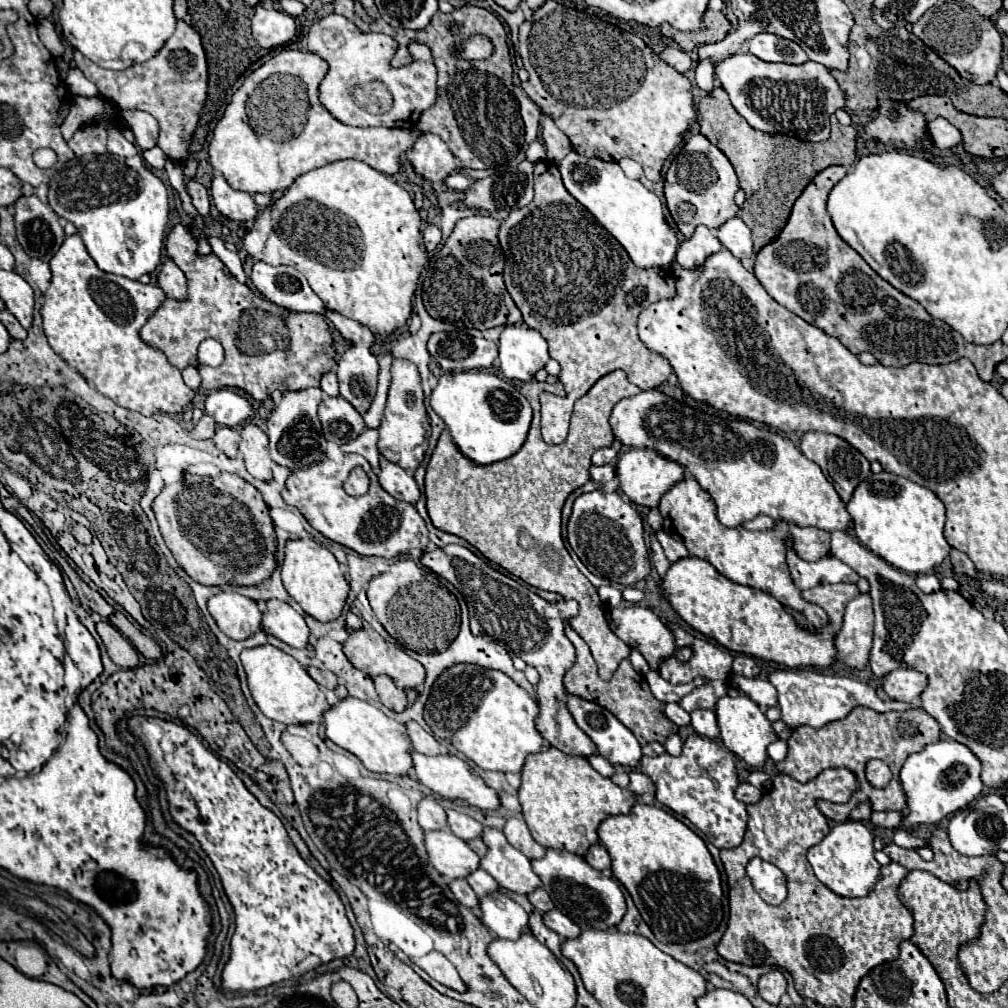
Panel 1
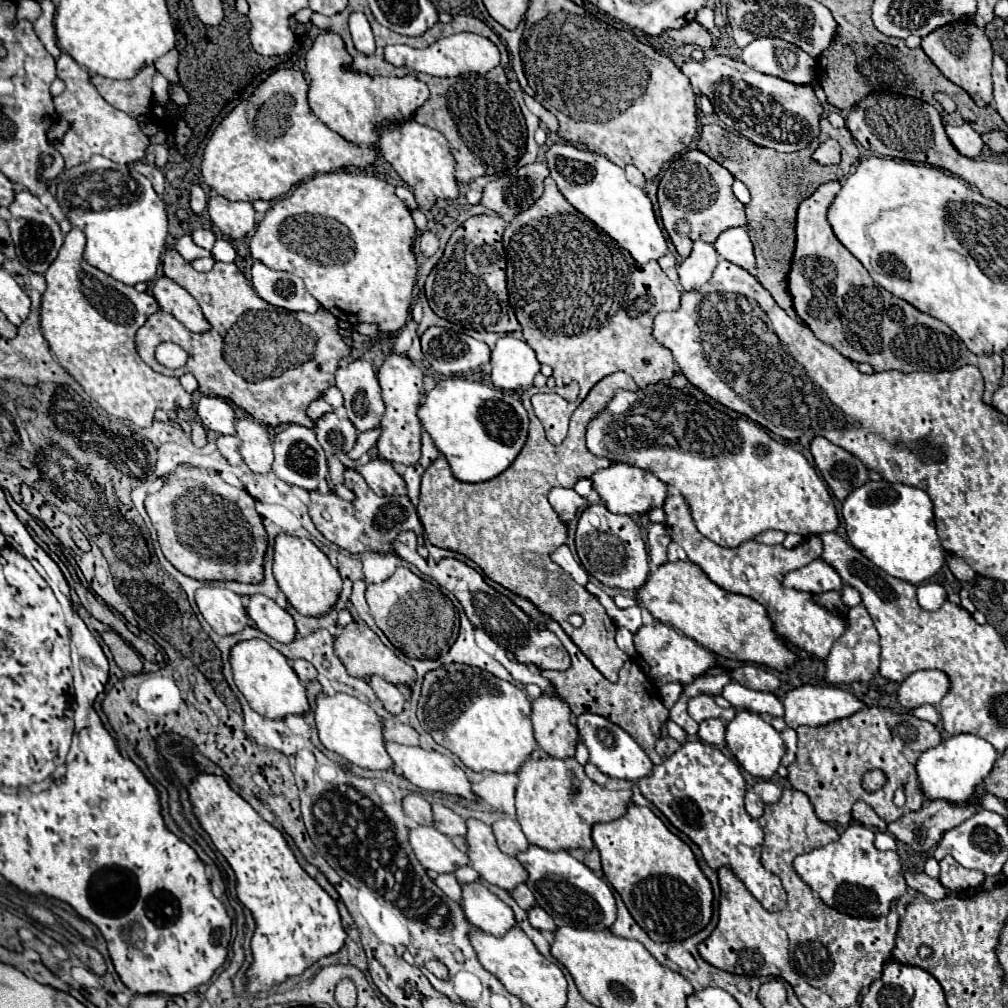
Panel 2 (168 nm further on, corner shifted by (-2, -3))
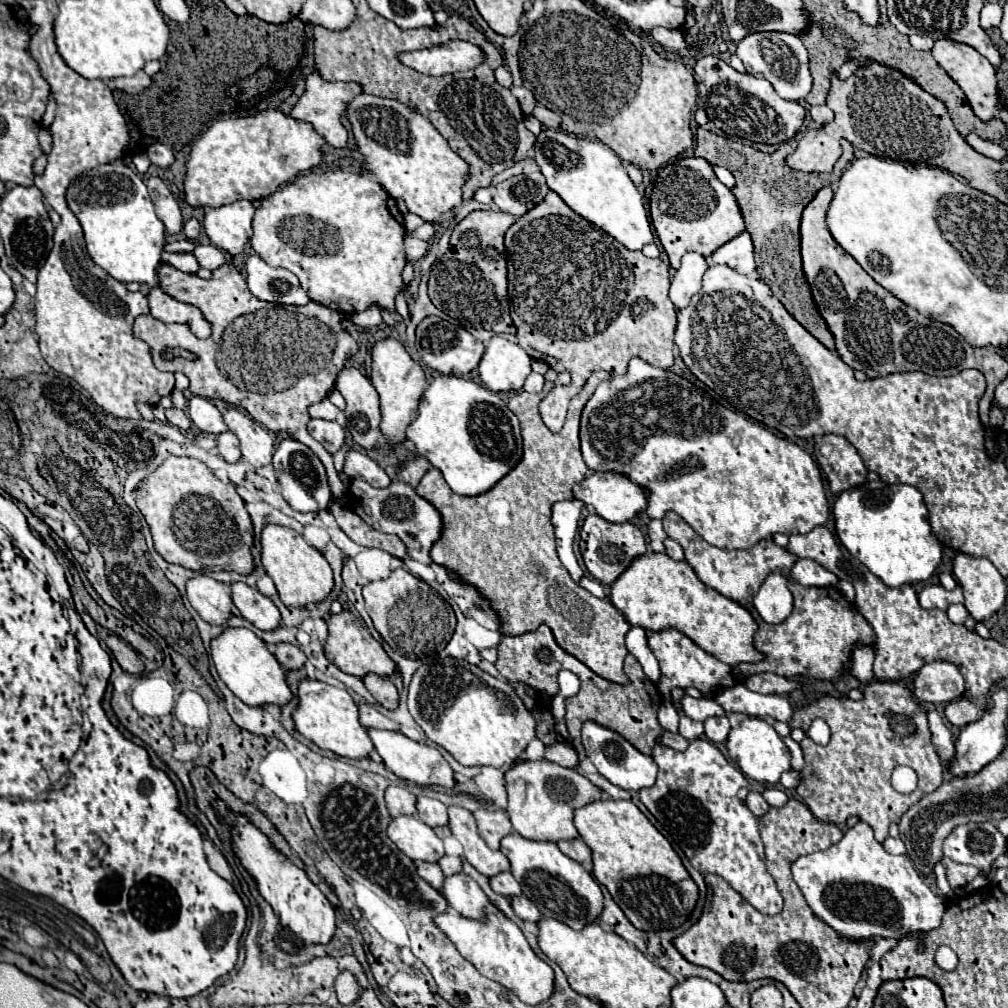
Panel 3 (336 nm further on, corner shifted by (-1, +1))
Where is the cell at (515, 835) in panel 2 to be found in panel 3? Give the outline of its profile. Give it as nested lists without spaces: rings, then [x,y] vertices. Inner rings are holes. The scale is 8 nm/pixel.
[[[477,809],[473,815],[477,819],[477,827],[479,827],[481,837],[485,839],[485,843],[491,849],[499,849],[501,839],[513,831],[509,815],[505,811],[501,811],[501,809],[497,809],[497,811]]]

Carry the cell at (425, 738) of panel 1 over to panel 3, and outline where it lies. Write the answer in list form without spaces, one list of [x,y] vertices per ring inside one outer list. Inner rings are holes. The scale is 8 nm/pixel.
[[[361,703],[359,705],[359,721],[367,727],[367,729],[387,729],[387,731],[399,731],[399,723],[395,723],[393,719],[381,715],[377,709],[373,709],[371,705]]]

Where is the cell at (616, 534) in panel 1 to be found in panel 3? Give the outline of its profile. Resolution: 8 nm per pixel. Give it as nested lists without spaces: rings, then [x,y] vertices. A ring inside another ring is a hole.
[[[591,513],[587,515],[583,527],[581,527],[581,555],[585,561],[587,571],[603,585],[613,585],[619,575],[633,563],[633,559],[647,553],[645,537],[641,529],[633,523],[607,523],[607,519],[599,519],[599,515]]]

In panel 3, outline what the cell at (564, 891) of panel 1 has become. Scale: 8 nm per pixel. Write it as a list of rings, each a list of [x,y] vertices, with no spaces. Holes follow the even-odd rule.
[[[511,833],[501,841],[501,851],[511,861],[511,873],[519,881],[523,895],[535,903],[543,917],[557,919],[571,929],[583,929],[599,919],[603,911],[603,893],[599,883],[581,867],[581,863],[563,855],[557,843],[531,841],[519,833]]]

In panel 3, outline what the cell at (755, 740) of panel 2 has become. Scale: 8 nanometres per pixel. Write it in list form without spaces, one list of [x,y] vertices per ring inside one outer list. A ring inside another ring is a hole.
[[[747,717],[745,721],[741,721],[739,727],[733,727],[729,731],[729,737],[727,737],[727,751],[729,751],[729,757],[739,765],[739,769],[759,781],[759,783],[777,783],[781,773],[783,771],[789,771],[789,763],[791,763],[791,753],[787,749],[787,745],[781,741],[781,737],[777,735],[777,731],[763,719],[759,717]]]

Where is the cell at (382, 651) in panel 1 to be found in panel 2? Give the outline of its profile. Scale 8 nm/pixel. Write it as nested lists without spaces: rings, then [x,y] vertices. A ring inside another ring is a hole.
[[[352,621],[350,625],[346,625],[344,631],[334,639],[334,653],[344,663],[348,675],[352,675],[352,677],[364,679],[364,677],[370,677],[370,675],[380,675],[384,681],[394,683],[394,685],[400,685],[400,683],[410,685],[416,679],[416,671],[408,663],[398,659],[366,623]]]

